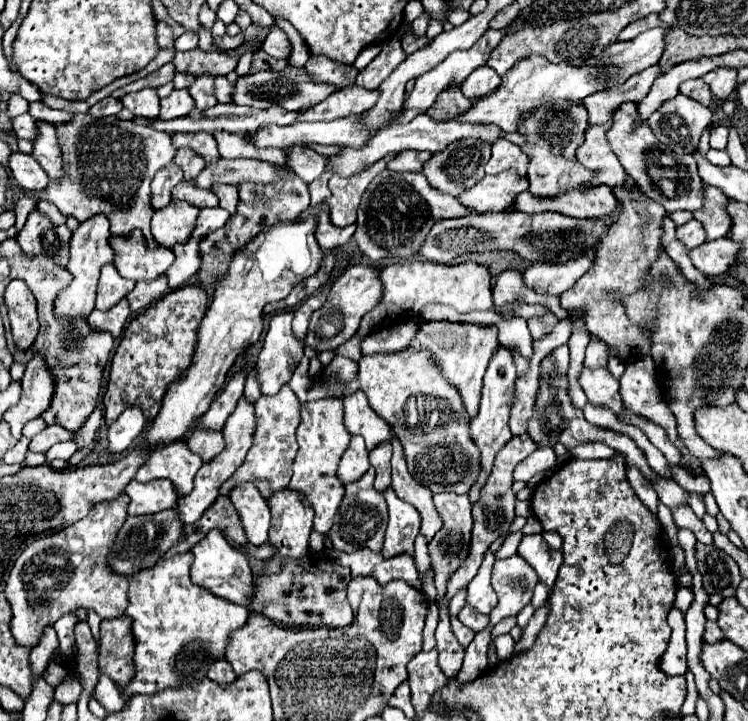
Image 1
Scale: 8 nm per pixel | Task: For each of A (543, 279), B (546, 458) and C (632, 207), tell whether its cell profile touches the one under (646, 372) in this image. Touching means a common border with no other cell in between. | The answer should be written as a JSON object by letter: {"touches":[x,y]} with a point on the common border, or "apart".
{"A":"apart","B":"apart","C":{"touches":[638,358]}}

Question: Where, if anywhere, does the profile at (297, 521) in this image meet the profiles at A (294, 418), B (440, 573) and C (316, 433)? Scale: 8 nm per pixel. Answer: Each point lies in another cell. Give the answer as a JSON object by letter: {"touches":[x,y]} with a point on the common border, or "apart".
{"A":{"touches":[276,492]},"B":"apart","C":{"touches":[305,504]}}

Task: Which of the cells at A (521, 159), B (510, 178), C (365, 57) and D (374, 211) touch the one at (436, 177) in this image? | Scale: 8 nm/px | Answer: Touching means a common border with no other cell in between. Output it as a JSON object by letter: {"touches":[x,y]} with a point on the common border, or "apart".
{"A":{"touches":[488,160]},"B":{"touches":[472,186]},"C":"apart","D":{"touches":[436,188]}}

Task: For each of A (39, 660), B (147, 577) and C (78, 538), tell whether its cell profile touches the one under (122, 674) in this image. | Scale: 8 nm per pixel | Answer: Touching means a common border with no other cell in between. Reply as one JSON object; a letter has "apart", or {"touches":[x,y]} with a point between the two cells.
{"A":"apart","B":{"touches":[132,652]},"C":{"touches":[113,617]}}

